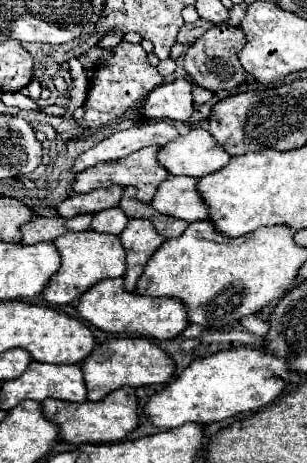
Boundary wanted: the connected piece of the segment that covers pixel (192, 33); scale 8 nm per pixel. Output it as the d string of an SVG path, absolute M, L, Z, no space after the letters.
M199 17L195 23L185 23L185 25L181 27L181 31L179 31L179 39L177 39L177 41L179 41L181 45L185 45L185 43L191 45L191 43L193 43L201 33L205 33L211 25L215 25L215 23L205 23L201 17Z

